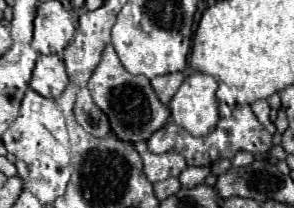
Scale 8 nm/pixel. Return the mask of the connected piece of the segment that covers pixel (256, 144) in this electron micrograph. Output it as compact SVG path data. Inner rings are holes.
M236 105L232 115L228 119L220 119L218 125L204 137L194 137L190 135L186 129L178 127L176 123L166 123L162 129L158 129L148 141L148 151L152 153L168 153L168 151L176 151L180 155L184 155L188 165L202 165L202 167L210 167L214 161L218 159L234 159L234 155L238 151L250 151L254 155L264 155L270 151L272 147L272 137L270 133L260 125L260 121L256 119L256 115L252 113L250 105Z

